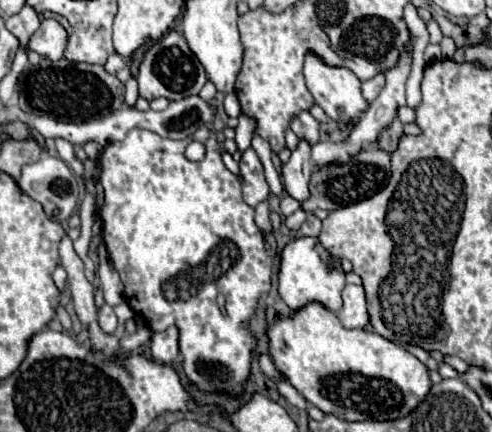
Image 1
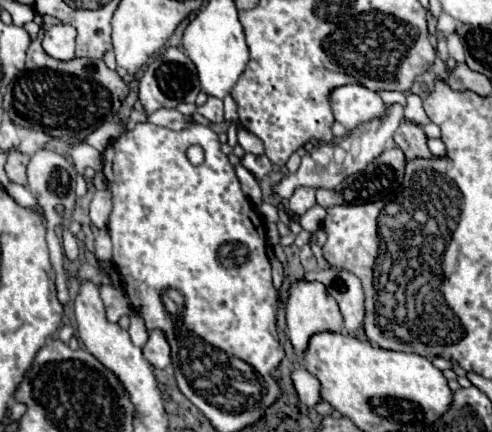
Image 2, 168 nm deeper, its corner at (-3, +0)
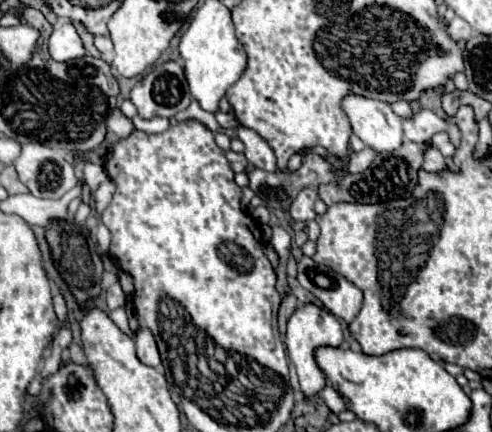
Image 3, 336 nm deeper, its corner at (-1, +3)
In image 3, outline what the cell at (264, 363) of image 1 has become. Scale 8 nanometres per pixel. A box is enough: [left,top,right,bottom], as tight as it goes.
[318,385,346,413]

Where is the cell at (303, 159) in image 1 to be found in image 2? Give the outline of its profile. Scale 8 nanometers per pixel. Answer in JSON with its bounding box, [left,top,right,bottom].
[288,188,316,216]

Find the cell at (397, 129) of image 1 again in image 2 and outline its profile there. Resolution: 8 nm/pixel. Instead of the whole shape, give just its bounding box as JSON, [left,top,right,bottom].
[394,122,432,160]

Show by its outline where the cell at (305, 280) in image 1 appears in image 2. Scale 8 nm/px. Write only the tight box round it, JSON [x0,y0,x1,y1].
[286,280,342,354]

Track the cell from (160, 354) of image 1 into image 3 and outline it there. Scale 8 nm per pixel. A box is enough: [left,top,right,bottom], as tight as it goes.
[136,329,160,367]

